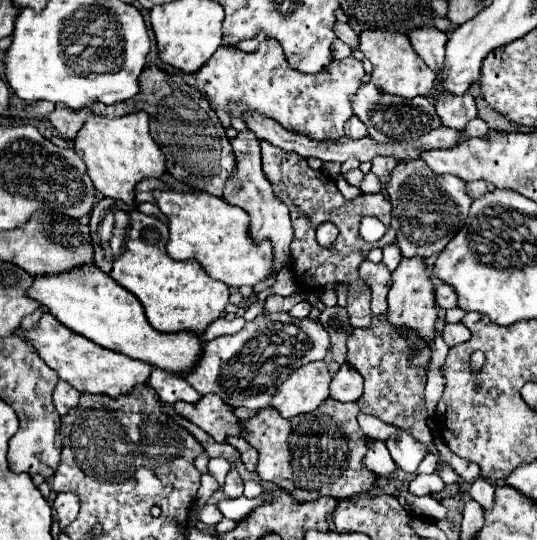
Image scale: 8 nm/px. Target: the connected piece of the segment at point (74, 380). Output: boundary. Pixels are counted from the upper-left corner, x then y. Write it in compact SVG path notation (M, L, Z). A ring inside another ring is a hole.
M47 312L41 316L35 328L31 330L17 330L17 336L21 336L25 342L29 342L35 352L41 356L41 360L53 368L61 380L69 382L79 392L89 394L105 394L109 398L117 398L123 392L129 392L135 384L147 382L149 372L153 370L149 364L133 360L129 356L121 356L113 350L105 350L99 344L93 344L91 340L85 340L83 336L77 336L75 332L69 332L65 326L55 322L55 316L49 316Z

